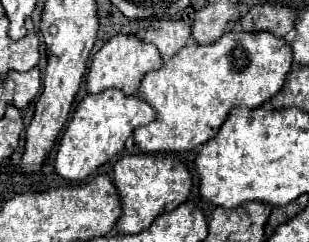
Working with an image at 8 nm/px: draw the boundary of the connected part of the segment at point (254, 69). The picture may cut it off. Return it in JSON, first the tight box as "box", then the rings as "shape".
{"box":[134,31,292,153],"shape":[[[230,31],[210,45],[186,45],[174,59],[164,61],[158,71],[144,75],[138,97],[154,105],[156,119],[134,129],[134,143],[144,153],[184,153],[212,139],[230,109],[254,109],[282,89],[292,65],[286,39],[270,33]]]}

